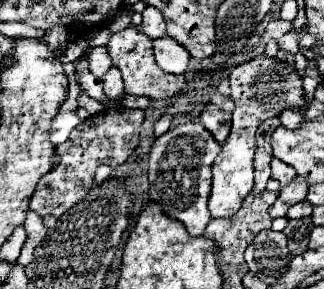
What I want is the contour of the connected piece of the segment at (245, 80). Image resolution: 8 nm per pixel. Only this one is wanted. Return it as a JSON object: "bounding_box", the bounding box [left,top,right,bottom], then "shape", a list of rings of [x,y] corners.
{"bounding_box":[208,56,304,218],"shape":[[[258,56],[236,66],[230,74],[230,82],[230,96],[236,102],[236,110],[232,112],[230,136],[226,138],[222,152],[212,164],[212,194],[208,208],[214,218],[232,218],[254,186],[254,134],[258,126],[272,116],[280,116],[280,110],[284,110],[284,106],[304,104],[302,80],[298,78],[294,64],[280,64],[276,58]]]}

